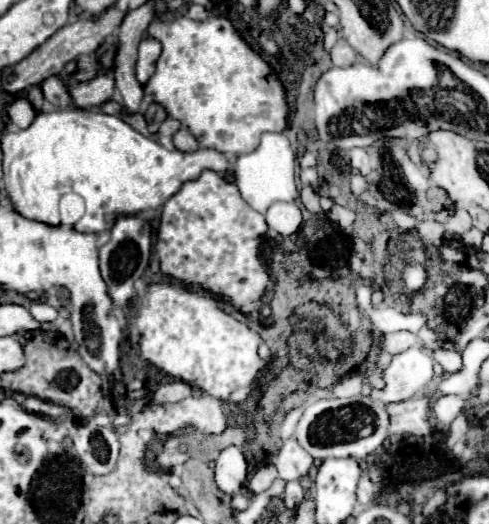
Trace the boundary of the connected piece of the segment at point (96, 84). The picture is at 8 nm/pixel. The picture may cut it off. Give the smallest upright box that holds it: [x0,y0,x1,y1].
[67,73,115,109]

